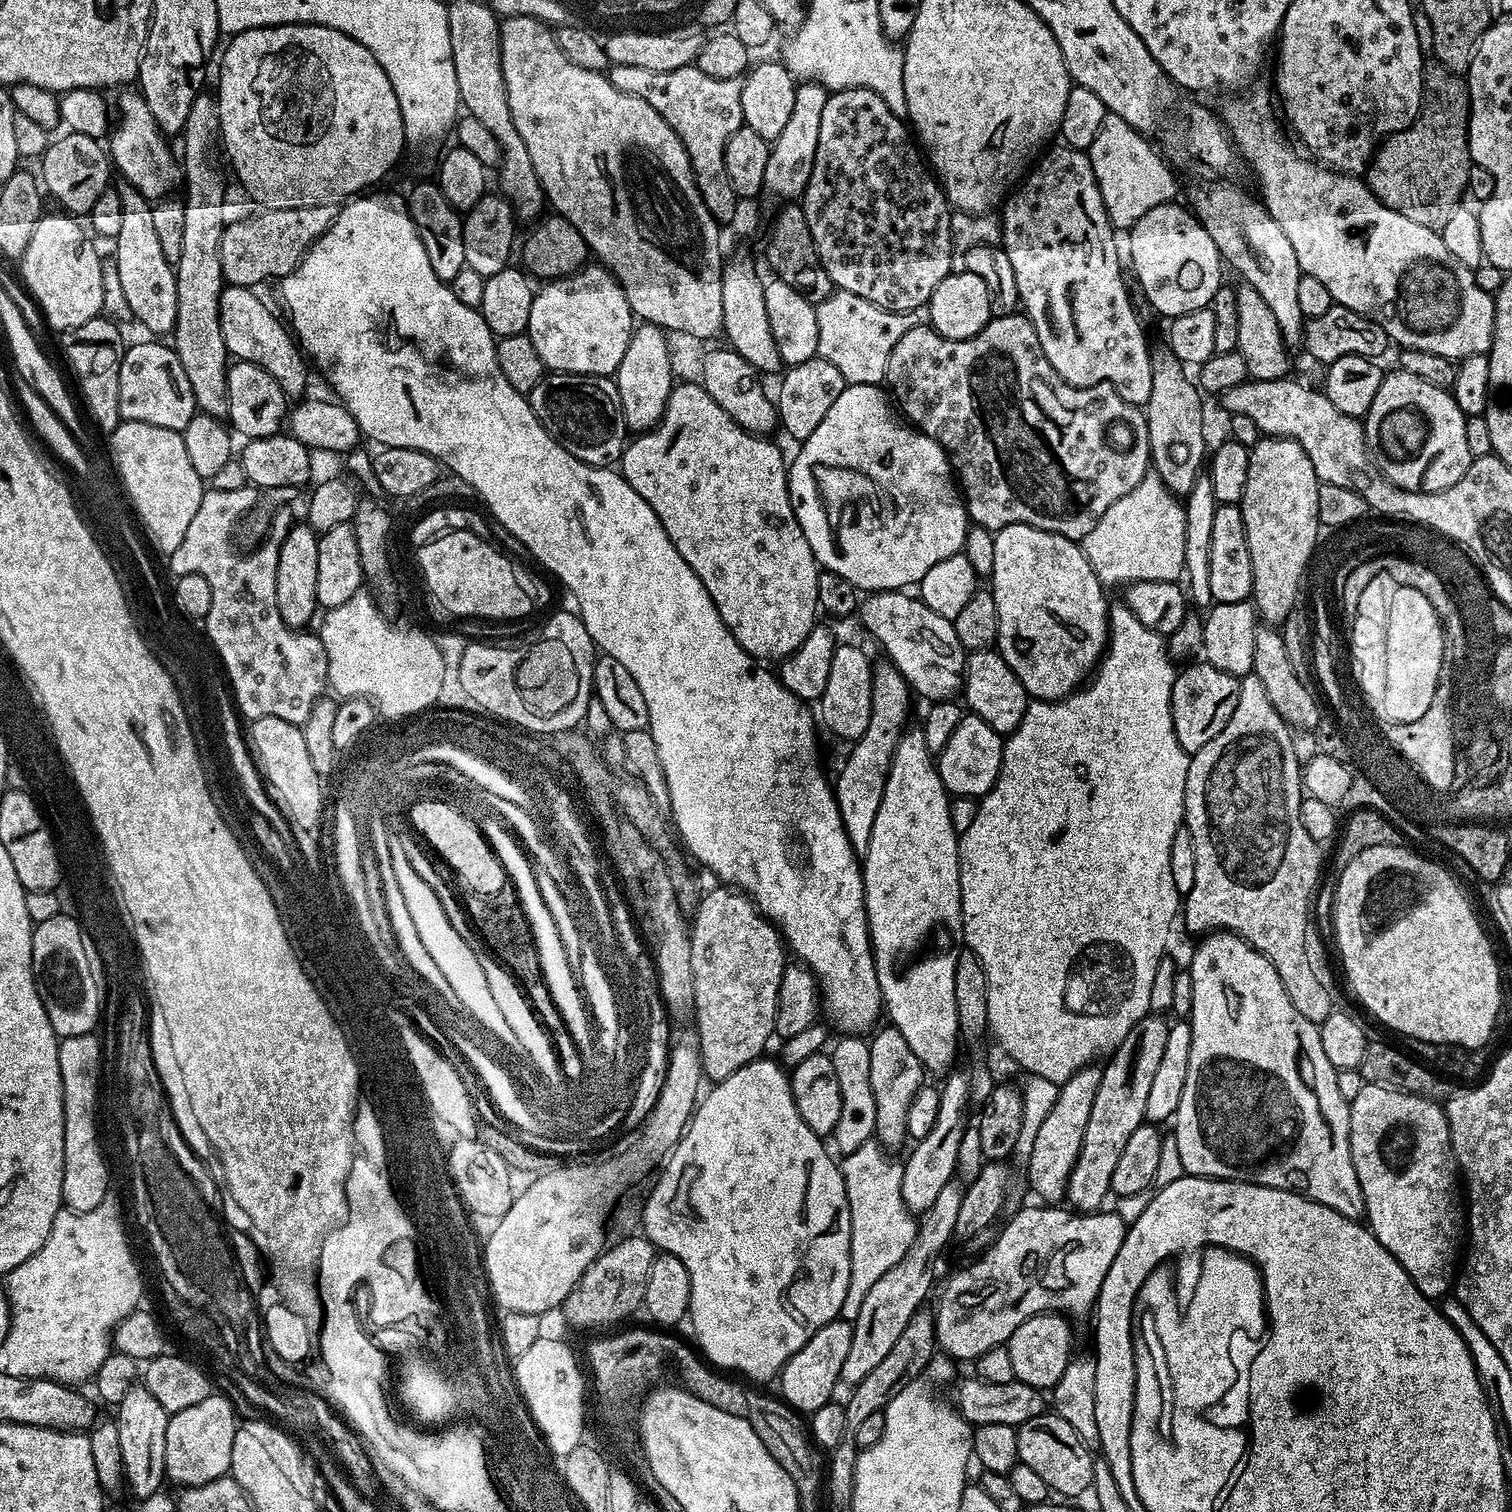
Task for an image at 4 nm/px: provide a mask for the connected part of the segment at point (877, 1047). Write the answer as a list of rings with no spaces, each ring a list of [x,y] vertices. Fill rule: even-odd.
[[[891,1026],[882,1028],[875,1033],[876,1037],[871,1037],[868,1045],[870,1086],[874,1089],[874,1107],[878,1109],[878,1115],[874,1117],[875,1139],[885,1148],[895,1150],[903,1146],[904,1140],[909,1139],[906,1114],[910,1110],[910,1101],[913,1100],[914,1094],[918,1094],[921,1084],[925,1083],[926,1073],[922,1062],[918,1062],[914,1050],[910,1050],[910,1045],[907,1044],[906,1038],[902,1038],[900,1031]]]

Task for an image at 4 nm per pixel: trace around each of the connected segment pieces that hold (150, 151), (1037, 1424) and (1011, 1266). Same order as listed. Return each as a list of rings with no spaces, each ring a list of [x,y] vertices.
[[[124,90],[120,97],[114,100],[114,108],[120,111],[120,121],[115,121],[110,132],[110,160],[121,173],[124,180],[133,184],[150,202],[163,200],[169,194],[181,187],[182,164],[172,157],[168,149],[169,141],[160,131],[158,122],[154,122],[154,114],[150,114],[150,106],[146,106],[143,96],[136,90]]]
[[[1043,1414],[1030,1418],[1025,1424],[1016,1428],[1018,1438],[1019,1463],[1031,1466],[1042,1482],[1057,1497],[1080,1496],[1092,1488],[1092,1466],[1094,1456],[1090,1449],[1083,1444],[1082,1438],[1075,1433],[1074,1427],[1065,1418],[1055,1414]]]
[[[1064,1206],[1040,1207],[1044,1208],[1018,1209],[1012,1221],[997,1231],[995,1242],[979,1253],[973,1264],[958,1269],[945,1282],[934,1307],[936,1342],[943,1355],[956,1362],[975,1362],[979,1356],[986,1354],[986,1350],[1007,1345],[1014,1330],[1018,1330],[1026,1318],[1043,1312],[1059,1312],[1075,1318],[1087,1312],[1089,1315],[1095,1309],[1106,1270],[1114,1267],[1115,1256],[1124,1252],[1124,1219],[1114,1210],[1082,1213]]]

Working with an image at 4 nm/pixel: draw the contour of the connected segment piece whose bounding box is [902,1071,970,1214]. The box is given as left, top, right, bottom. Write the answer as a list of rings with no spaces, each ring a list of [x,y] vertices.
[[[963,1071],[955,1072],[945,1075],[944,1084],[939,1085],[938,1118],[934,1118],[934,1126],[930,1129],[930,1134],[926,1134],[926,1138],[915,1141],[911,1145],[913,1148],[908,1160],[903,1161],[902,1198],[909,1212],[913,1214],[923,1214],[930,1210],[930,1206],[938,1198],[938,1193],[942,1191],[942,1186],[946,1186],[946,1182],[950,1182],[956,1176],[958,1148],[968,1120],[966,1118],[970,1101],[967,1075]]]

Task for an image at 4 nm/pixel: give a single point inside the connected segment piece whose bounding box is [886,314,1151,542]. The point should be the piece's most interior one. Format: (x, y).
(1026, 447)

